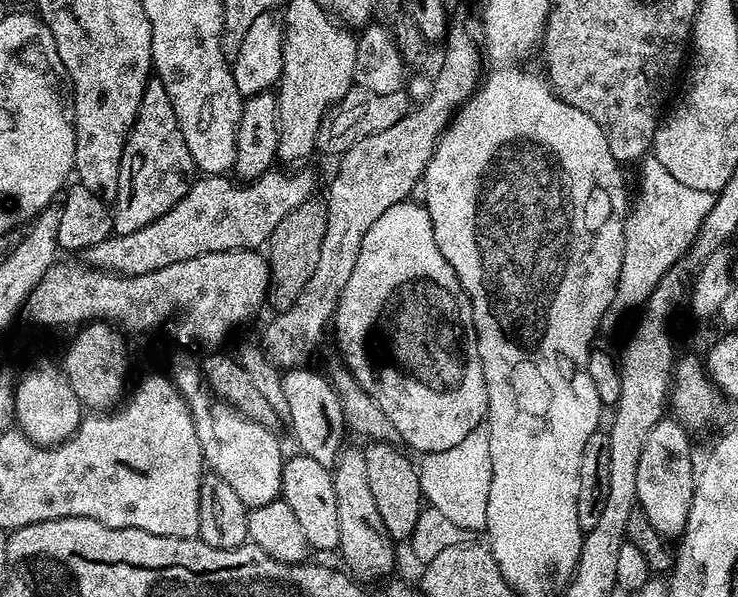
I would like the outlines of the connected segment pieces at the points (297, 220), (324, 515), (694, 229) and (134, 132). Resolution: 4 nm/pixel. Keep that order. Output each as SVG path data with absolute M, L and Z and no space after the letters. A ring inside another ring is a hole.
M313 198L302 202L302 206L294 206L282 222L278 222L278 230L268 240L266 245L266 257L271 268L270 300L277 305L277 309L289 308L306 290L306 282L314 275L318 266L318 258L322 251L322 238L326 238L326 218L328 217L328 205L323 199Z
M303 454L289 455L282 470L280 491L286 506L294 510L302 531L308 539L309 549L328 552L340 547L340 523L338 522L338 498L334 498L334 482L329 465L314 462Z
M645 156L639 168L640 193L637 196L635 193L624 221L622 270L618 274L614 302L600 323L605 333L614 331L623 322L627 312L635 313L643 306L654 286L658 286L662 274L687 257L704 219L716 204L713 193L682 186L682 182L678 182L678 178L674 178L674 174L670 174L656 156Z
M158 78L149 79L136 121L122 150L118 194L110 204L113 229L120 234L137 232L142 226L150 226L150 222L162 218L162 214L169 212L188 193L197 172L190 150L186 150L186 138L182 138L166 86Z

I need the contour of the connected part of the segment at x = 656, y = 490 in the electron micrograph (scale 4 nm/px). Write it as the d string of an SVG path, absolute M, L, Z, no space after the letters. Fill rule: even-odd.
M675 418L660 420L654 426L654 430L650 430L650 438L646 438L646 446L642 446L642 459L638 462L636 502L639 511L644 512L646 518L650 518L650 526L654 526L654 530L658 530L665 538L676 538L683 533L692 505L692 492L696 489L697 469L694 464L692 468L692 444L688 441L688 436L690 436L689 429L679 420Z

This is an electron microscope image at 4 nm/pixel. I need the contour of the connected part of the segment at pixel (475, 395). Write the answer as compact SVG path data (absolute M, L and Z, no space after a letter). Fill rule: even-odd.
M406 199L390 206L366 230L354 274L350 274L350 282L346 282L336 307L335 328L344 365L352 371L358 386L378 402L382 414L390 418L396 436L404 439L416 454L450 450L470 430L485 423L488 391L476 345L472 303L458 274L454 274L454 266L442 258L442 250L434 242L434 226L423 203Z

